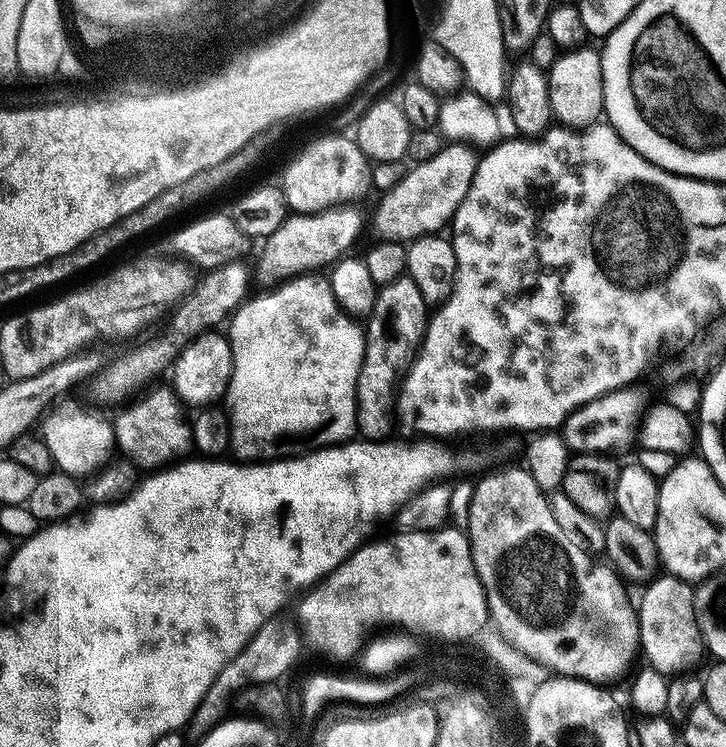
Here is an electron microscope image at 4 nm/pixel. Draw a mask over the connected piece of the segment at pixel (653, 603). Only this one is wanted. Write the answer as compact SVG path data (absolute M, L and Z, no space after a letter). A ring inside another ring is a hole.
M667 574L658 576L647 585L649 588L641 594L640 604L638 602L640 622L638 648L642 656L644 652L645 658L648 659L645 660L647 667L658 670L663 676L671 677L673 674L691 669L692 663L699 658L700 652L702 653L698 604L692 601L693 585L689 581Z

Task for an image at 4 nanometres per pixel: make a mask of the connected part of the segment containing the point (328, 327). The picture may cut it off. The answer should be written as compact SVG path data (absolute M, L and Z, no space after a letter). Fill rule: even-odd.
M323 275L293 276L291 280L285 280L283 284L273 287L271 290L264 290L261 296L253 295L245 300L230 317L226 335L232 347L232 377L228 383L226 393L226 401L228 400L226 413L232 430L231 451L236 452L235 459L237 461L267 462L269 460L283 460L318 448L330 448L334 444L345 443L357 431L356 383L364 357L364 328L361 325L356 325L359 323L341 308L340 303L334 298L331 283L325 277L323 280L320 276Z

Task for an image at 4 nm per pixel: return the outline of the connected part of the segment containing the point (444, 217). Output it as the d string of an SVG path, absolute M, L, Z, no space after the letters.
M445 143L442 154L434 154L430 162L412 164L392 189L383 193L376 210L377 237L407 242L419 236L431 236L449 227L452 215L462 206L462 198L474 182L480 164L477 149L470 143Z

